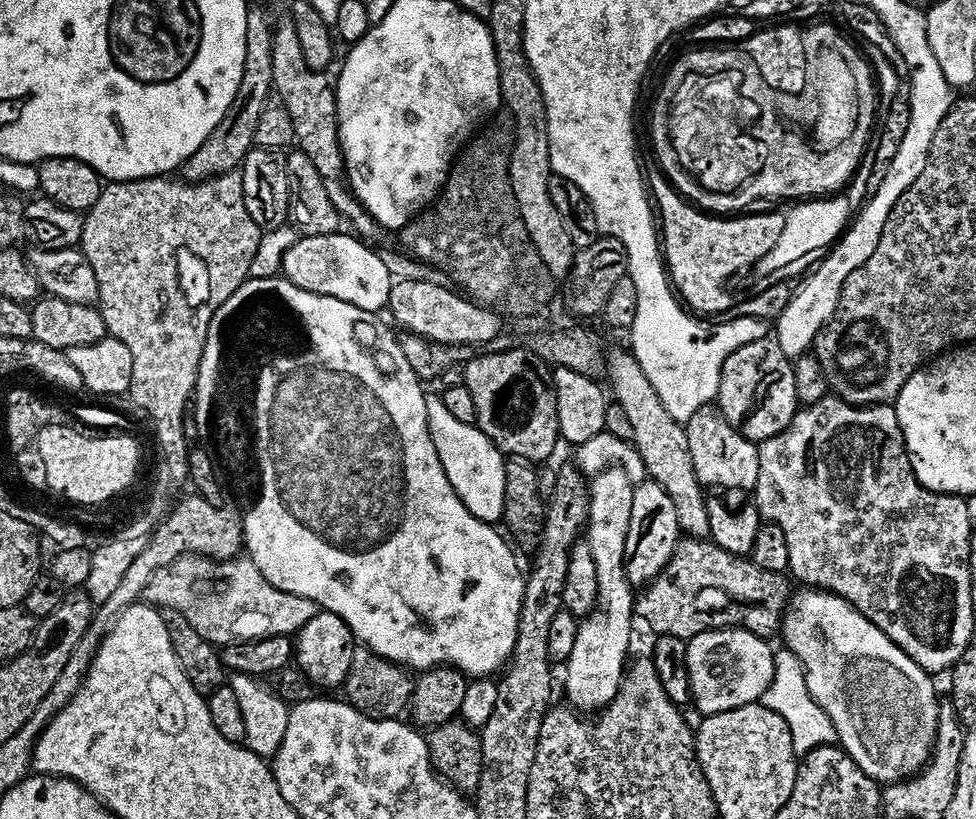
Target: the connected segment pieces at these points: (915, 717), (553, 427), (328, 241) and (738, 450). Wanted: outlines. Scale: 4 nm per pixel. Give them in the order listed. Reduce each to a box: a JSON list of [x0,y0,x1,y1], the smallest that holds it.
[[786,598,940,785],[462,350,562,466],[282,235,394,313],[687,406,760,493]]

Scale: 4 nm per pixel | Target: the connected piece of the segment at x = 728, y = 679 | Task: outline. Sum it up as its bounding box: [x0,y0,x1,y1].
[688,628,776,716]

